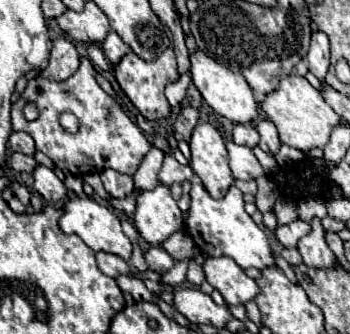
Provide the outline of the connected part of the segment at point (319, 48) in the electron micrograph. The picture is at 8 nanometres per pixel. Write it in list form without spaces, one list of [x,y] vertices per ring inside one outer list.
[[[315,31],[311,35],[307,61],[309,61],[309,71],[319,81],[323,81],[327,75],[327,69],[329,69],[329,37],[325,37],[325,33]]]

